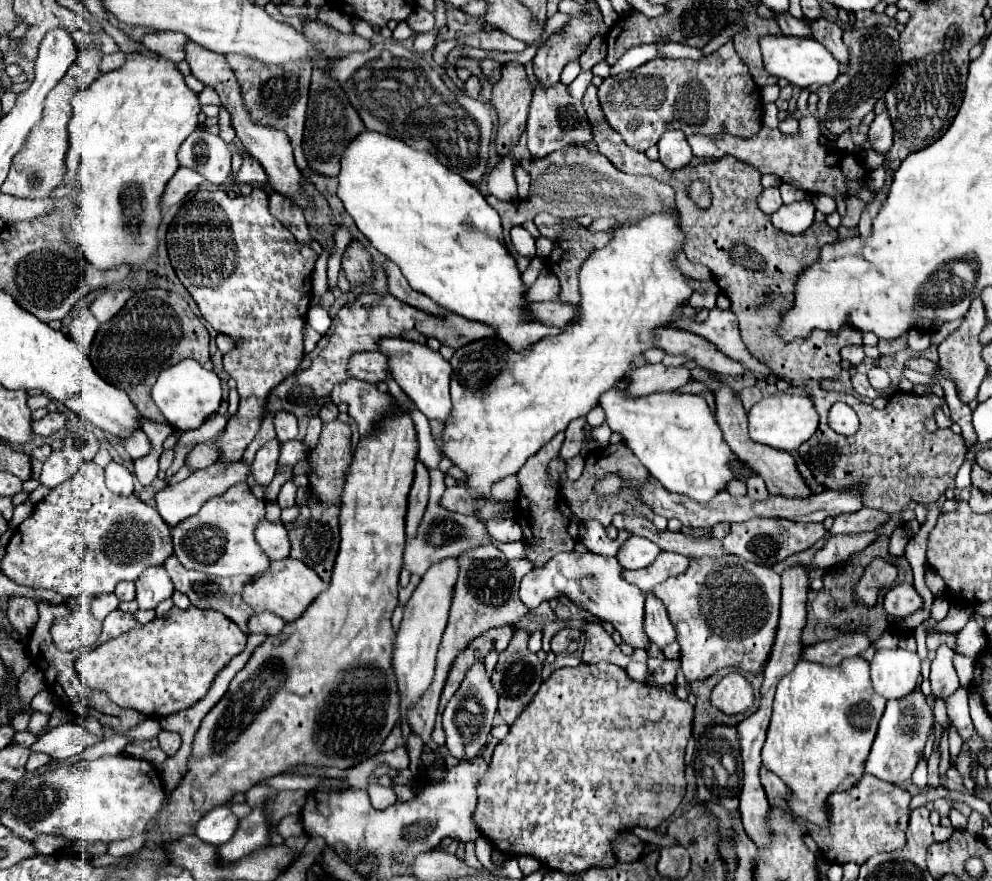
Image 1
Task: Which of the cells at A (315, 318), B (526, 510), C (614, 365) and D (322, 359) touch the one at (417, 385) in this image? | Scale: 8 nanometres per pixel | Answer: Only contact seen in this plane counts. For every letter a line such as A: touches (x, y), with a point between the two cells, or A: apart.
A: apart
B: apart
C: touches (450, 391)
D: touches (387, 337)

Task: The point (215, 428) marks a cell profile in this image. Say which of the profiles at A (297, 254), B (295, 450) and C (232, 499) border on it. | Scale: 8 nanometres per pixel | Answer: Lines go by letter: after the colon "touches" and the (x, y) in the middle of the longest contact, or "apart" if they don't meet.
A: touches (223, 428)
B: apart
C: apart

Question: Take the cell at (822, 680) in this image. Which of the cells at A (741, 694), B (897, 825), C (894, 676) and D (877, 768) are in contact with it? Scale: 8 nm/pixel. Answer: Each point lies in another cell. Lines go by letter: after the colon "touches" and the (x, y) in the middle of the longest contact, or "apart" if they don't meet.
A: apart
B: touches (827, 800)
C: touches (873, 686)
D: touches (874, 737)

